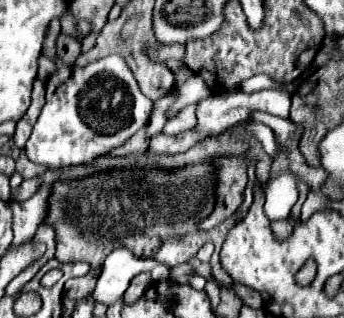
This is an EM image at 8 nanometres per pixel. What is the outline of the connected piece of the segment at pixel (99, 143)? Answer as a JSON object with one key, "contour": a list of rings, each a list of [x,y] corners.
{"contour":[[[119,55],[99,59],[85,69],[63,65],[63,61],[57,59],[57,73],[49,77],[45,89],[45,105],[33,125],[25,155],[29,161],[45,165],[47,169],[85,165],[91,159],[121,147],[149,123],[155,107],[153,101],[141,93],[137,79]]]}

